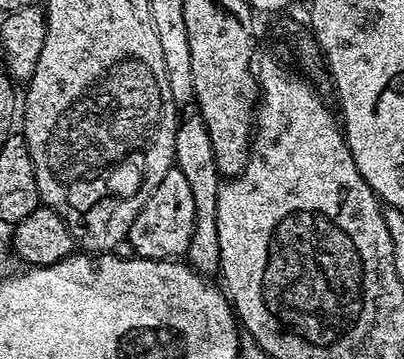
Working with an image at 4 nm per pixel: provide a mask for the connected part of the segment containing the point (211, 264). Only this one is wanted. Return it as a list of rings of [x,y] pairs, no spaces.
[[[192,114],[179,121],[176,130],[175,167],[186,174],[186,182],[190,182],[190,191],[194,194],[194,234],[190,238],[190,246],[186,260],[191,267],[201,274],[212,274],[220,267],[220,251],[218,250],[218,190],[222,183],[220,171],[214,162],[214,146],[210,146],[210,134],[198,114]]]

